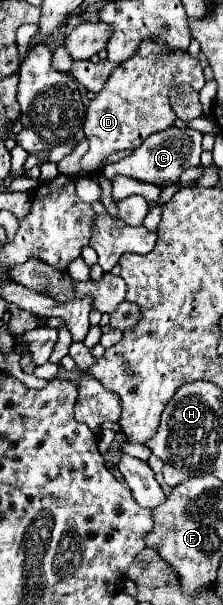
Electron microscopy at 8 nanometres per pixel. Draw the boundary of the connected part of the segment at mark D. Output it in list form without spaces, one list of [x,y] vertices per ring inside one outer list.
[[[150,38],[142,40],[136,54],[114,70],[104,90],[90,102],[86,110],[84,134],[90,140],[90,148],[80,160],[82,170],[86,174],[98,172],[102,170],[100,164],[108,154],[116,150],[134,150],[150,134],[170,128],[176,120],[176,114],[168,104],[170,88],[186,84],[194,90],[202,90],[204,82],[206,80],[198,58],[192,58],[186,50],[170,52],[166,50],[166,46]]]

